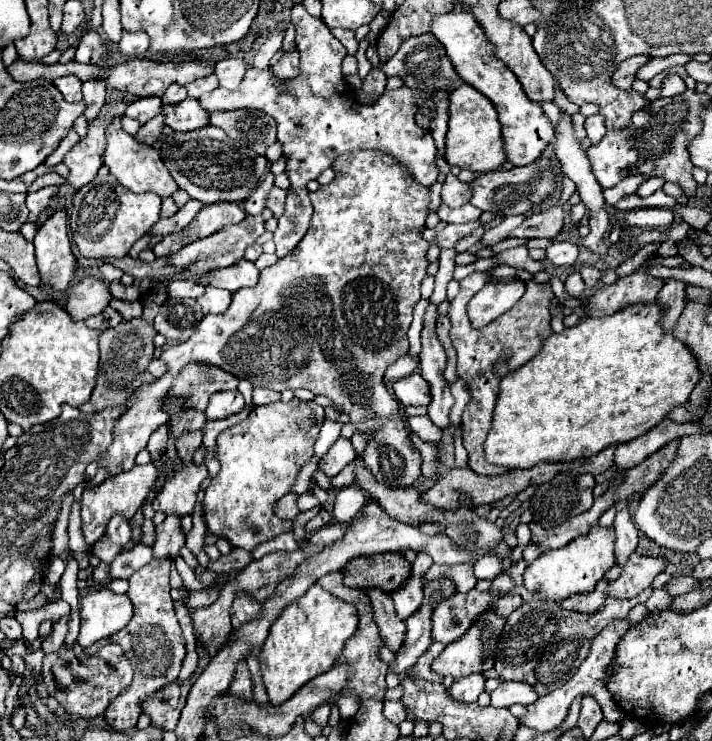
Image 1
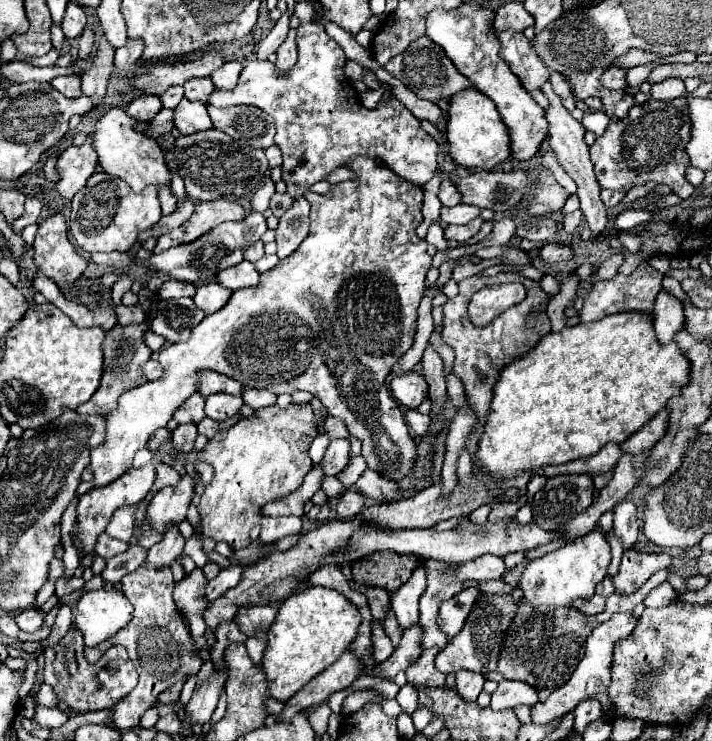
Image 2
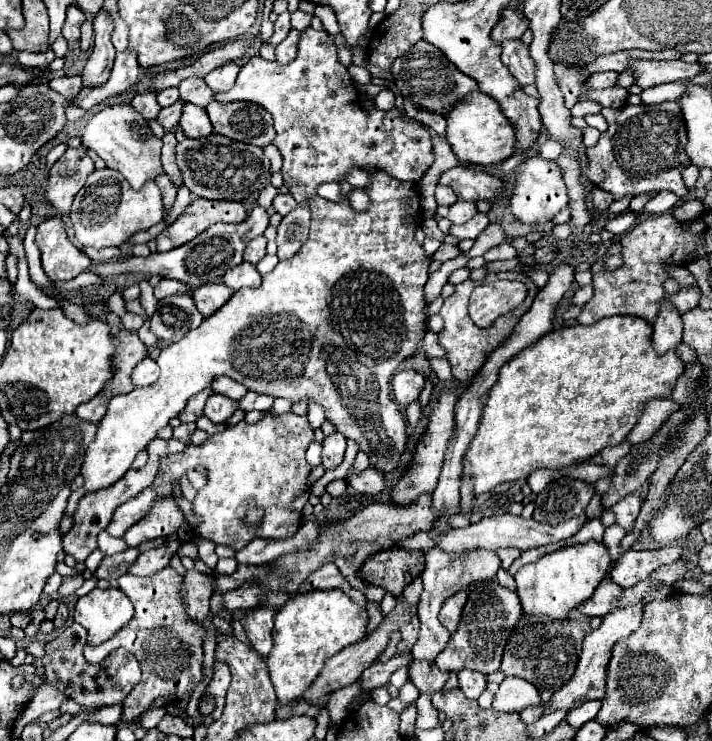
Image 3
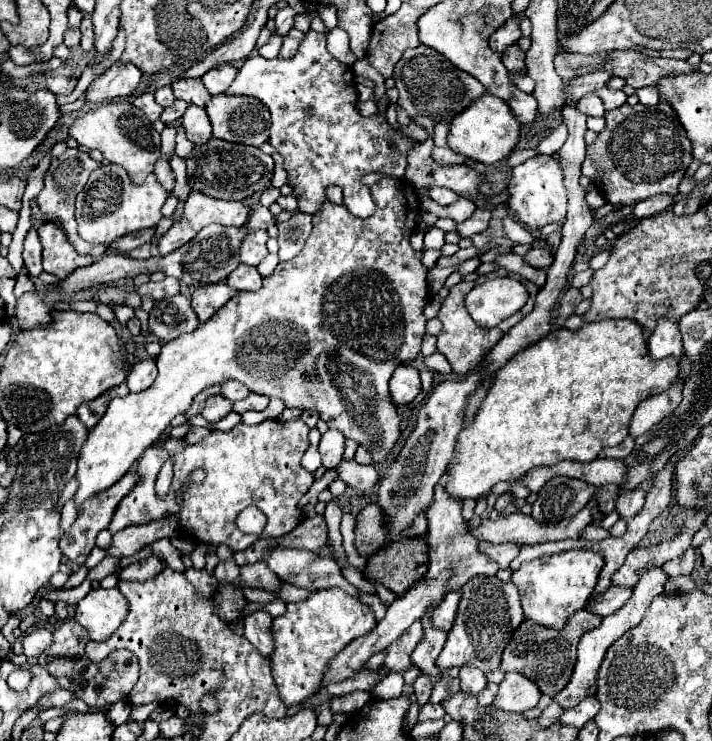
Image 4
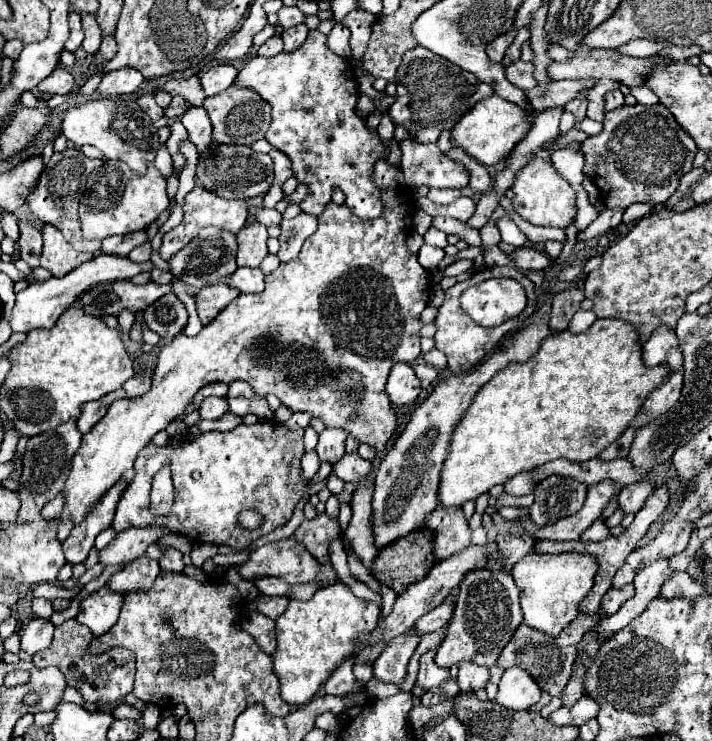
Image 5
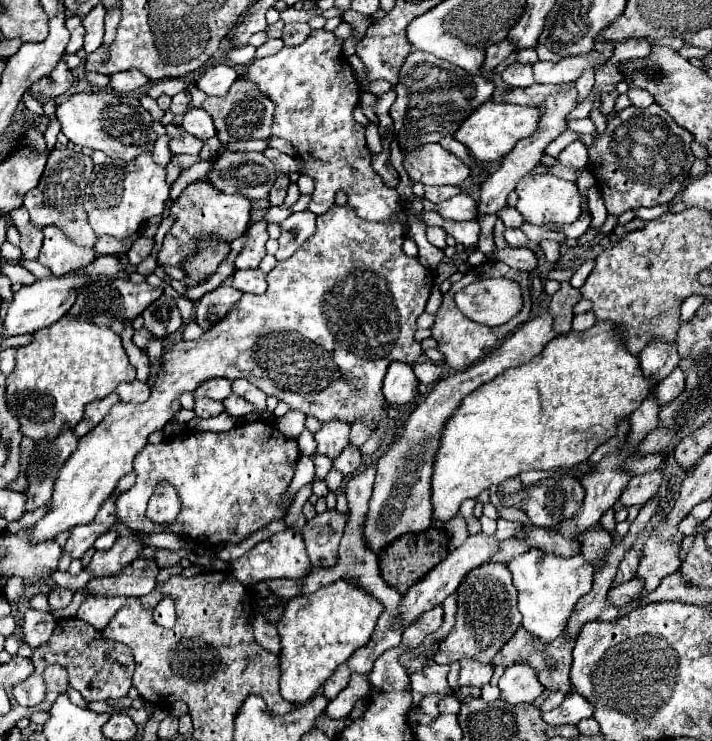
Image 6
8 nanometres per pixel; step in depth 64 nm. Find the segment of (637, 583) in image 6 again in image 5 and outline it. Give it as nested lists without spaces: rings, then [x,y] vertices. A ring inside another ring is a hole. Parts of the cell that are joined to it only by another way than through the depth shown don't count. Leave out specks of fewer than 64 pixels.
[[[626,584],[624,588],[610,588],[602,598],[602,610],[606,610],[606,614],[612,614],[632,596],[634,596],[634,584]]]

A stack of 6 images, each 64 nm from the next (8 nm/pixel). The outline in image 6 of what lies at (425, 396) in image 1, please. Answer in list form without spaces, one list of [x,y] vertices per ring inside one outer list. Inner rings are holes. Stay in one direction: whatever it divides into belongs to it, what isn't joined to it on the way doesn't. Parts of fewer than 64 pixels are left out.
[[[392,362],[382,382],[382,394],[388,404],[412,404],[418,396],[418,380],[412,372],[412,366],[404,362]]]

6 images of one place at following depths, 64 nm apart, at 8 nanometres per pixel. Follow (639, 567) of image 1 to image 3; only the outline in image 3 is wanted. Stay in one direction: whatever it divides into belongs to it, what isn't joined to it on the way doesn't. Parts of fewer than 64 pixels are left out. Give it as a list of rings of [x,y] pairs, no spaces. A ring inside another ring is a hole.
[[[662,546],[658,550],[626,550],[610,572],[612,582],[622,588],[632,588],[646,580],[656,568],[676,562],[682,556],[682,546]]]

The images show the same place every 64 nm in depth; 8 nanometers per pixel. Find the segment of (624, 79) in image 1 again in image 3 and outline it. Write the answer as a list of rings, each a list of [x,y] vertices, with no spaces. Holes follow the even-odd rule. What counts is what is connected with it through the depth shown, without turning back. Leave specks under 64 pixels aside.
[[[596,72],[586,78],[584,90],[602,90],[602,88],[612,88],[616,86],[616,72]]]

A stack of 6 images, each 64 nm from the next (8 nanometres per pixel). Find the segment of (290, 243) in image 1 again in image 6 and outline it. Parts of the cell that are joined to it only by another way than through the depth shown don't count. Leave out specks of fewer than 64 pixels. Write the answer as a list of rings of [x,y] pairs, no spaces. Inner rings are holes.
[[[310,210],[290,214],[290,218],[286,218],[280,224],[282,234],[278,238],[280,248],[276,252],[276,260],[290,258],[298,250],[298,246],[302,246],[304,240],[314,232],[314,224],[316,224],[316,214],[310,214]]]

